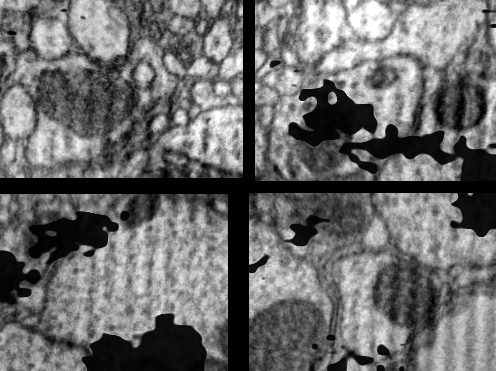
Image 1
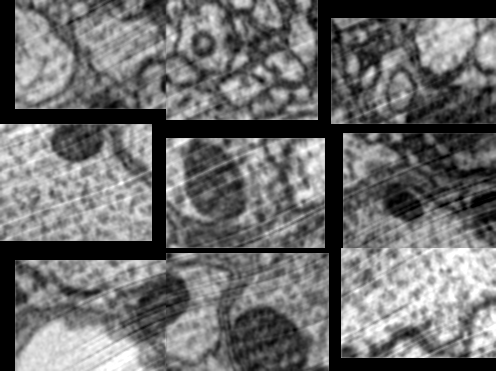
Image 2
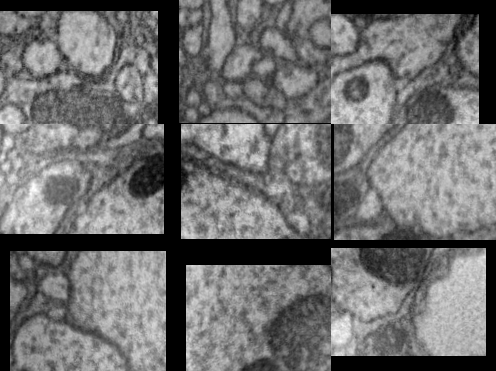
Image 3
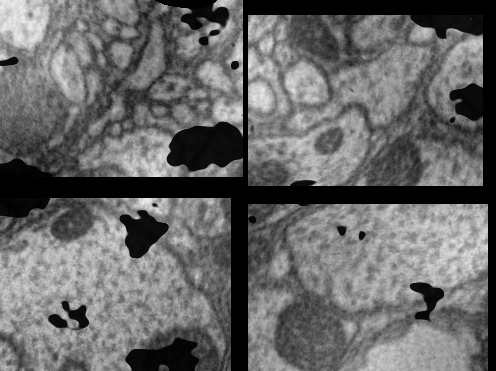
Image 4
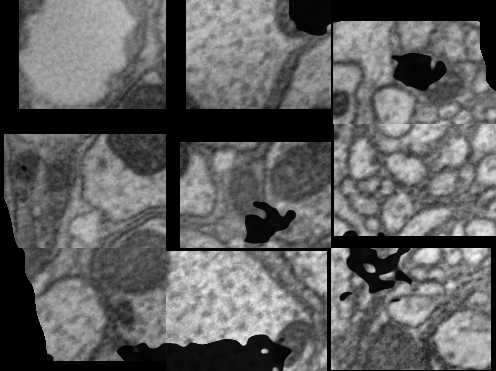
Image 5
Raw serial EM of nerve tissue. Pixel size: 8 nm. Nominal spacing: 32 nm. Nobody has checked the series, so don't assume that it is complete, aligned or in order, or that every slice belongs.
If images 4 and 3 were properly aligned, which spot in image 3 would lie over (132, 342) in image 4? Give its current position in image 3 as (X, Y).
(253, 328)

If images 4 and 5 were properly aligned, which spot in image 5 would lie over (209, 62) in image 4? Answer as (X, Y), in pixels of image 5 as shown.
(422, 167)

